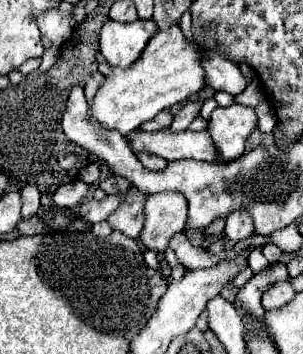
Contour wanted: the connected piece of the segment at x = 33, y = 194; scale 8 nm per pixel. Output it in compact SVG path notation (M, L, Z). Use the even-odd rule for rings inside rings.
M28 185L22 189L22 217L30 219L32 215L36 215L36 211L40 209L40 191L36 185Z

